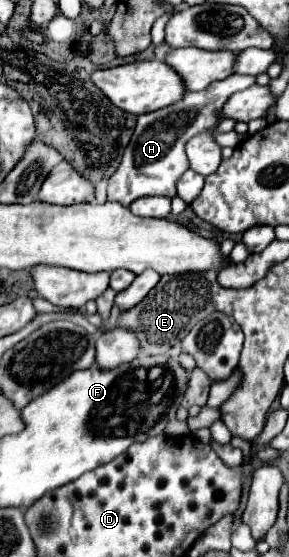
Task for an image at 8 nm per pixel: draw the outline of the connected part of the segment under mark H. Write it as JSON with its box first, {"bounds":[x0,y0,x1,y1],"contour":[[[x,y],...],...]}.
{"bounds":[107,74,255,206],"contour":[[[233,74],[225,80],[213,82],[209,88],[201,92],[187,92],[185,98],[165,110],[157,110],[153,114],[141,114],[137,120],[137,128],[129,146],[125,148],[123,160],[117,172],[109,178],[107,200],[119,202],[121,206],[129,206],[133,200],[143,196],[175,196],[175,180],[189,168],[185,142],[193,138],[197,132],[213,128],[221,118],[217,118],[217,110],[225,104],[225,100],[249,86],[255,84],[255,76]]]}

